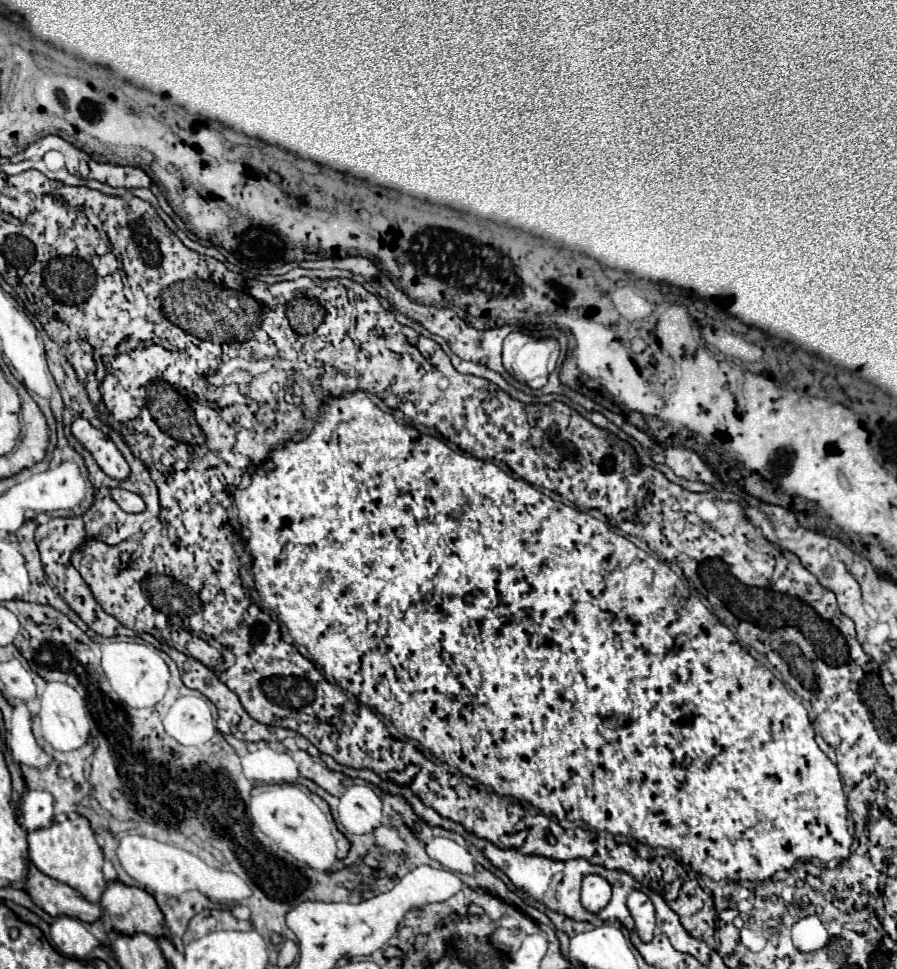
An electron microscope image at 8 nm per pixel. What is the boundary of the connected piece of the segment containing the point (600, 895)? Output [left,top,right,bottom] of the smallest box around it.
[582,875,612,913]

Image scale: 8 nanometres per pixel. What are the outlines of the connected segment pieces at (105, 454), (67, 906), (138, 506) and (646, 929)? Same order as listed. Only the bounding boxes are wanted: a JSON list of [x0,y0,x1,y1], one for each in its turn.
[[72,419,130,481],[24,865,104,923],[114,489,146,513],[628,891,654,941]]

